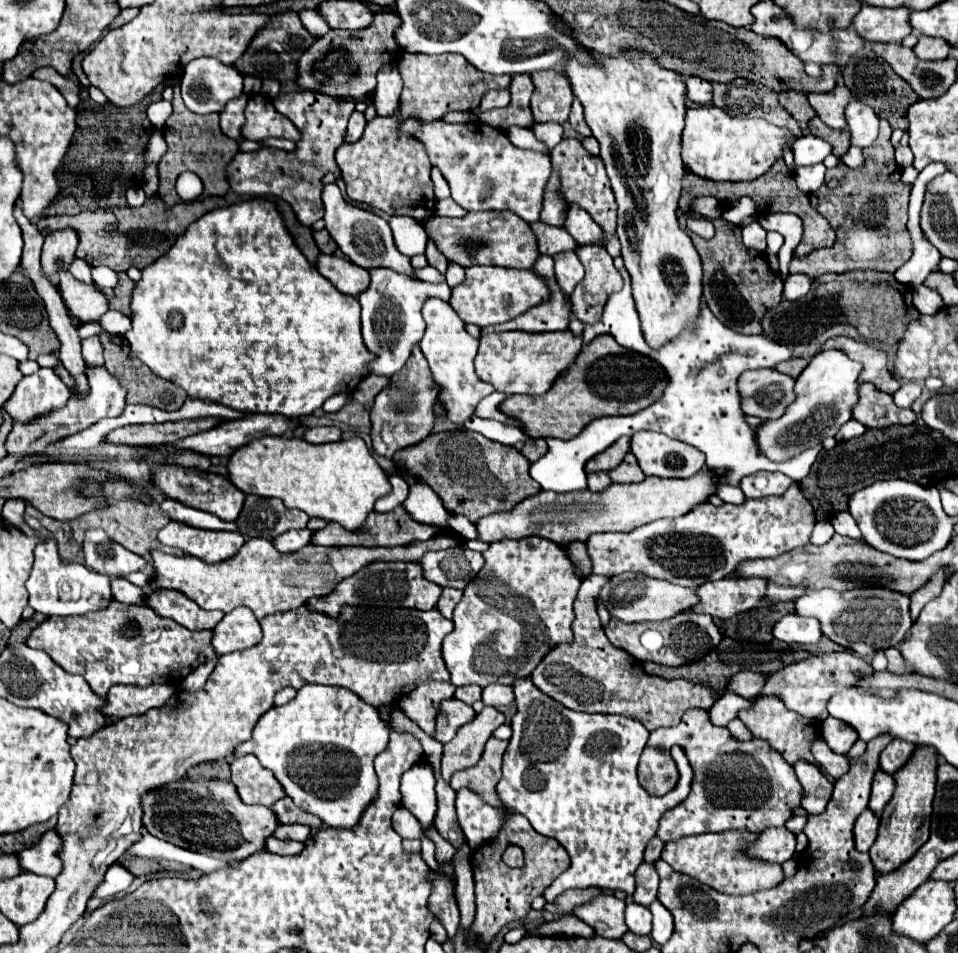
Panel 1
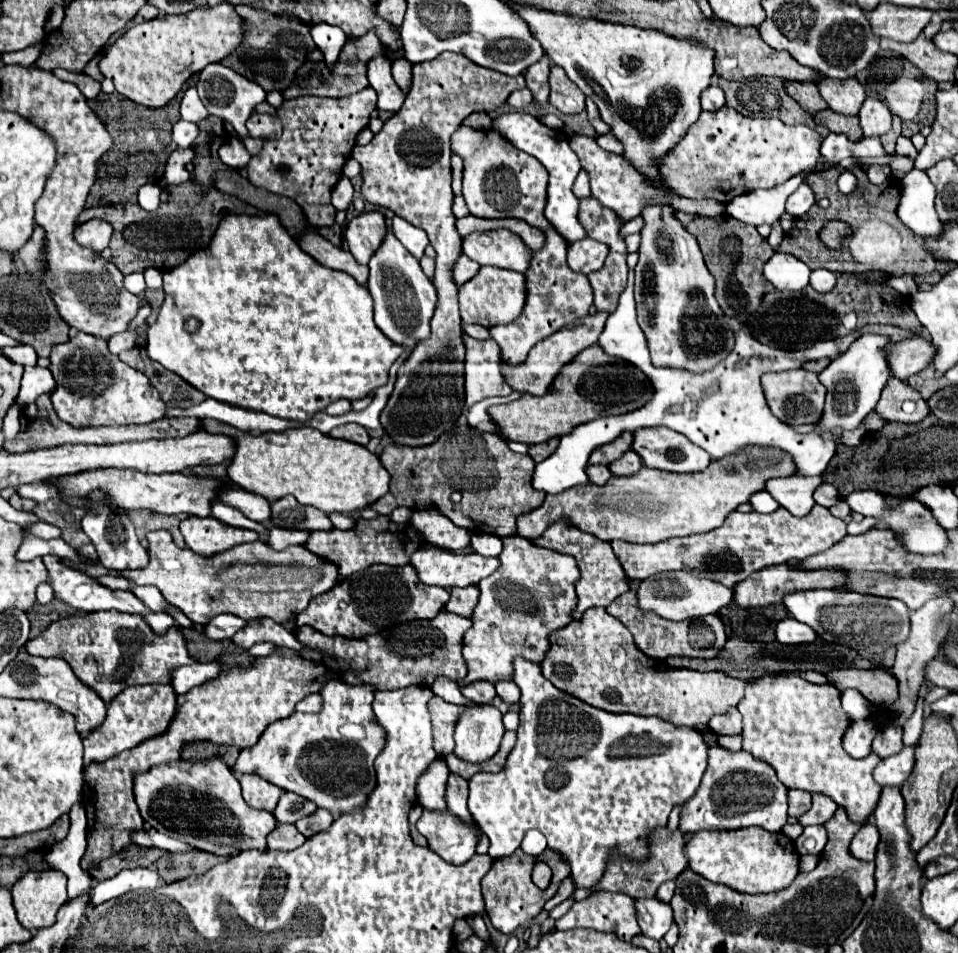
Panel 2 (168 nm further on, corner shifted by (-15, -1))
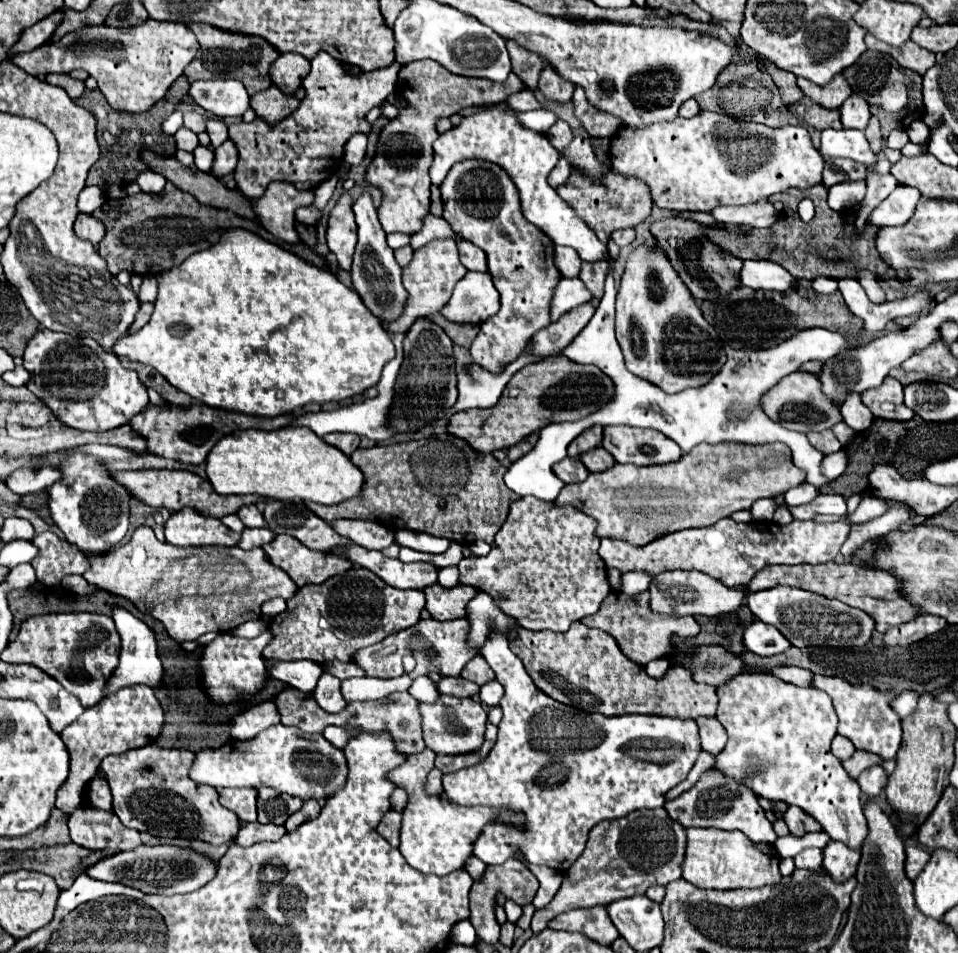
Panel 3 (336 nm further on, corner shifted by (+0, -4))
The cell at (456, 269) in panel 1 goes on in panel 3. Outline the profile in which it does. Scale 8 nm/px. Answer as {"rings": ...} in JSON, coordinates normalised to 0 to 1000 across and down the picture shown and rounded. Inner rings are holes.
{"rings":[[[452,252],[446,258],[431,264],[431,273],[421,281],[421,300],[425,304],[425,317],[419,334],[406,340],[408,348],[425,348],[435,334],[450,332],[458,327],[471,313],[473,300],[487,288],[487,281],[479,275],[477,252]]]}

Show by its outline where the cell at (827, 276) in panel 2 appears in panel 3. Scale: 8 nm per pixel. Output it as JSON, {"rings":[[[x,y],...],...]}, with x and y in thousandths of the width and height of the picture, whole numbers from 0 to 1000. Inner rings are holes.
{"rings":[[[857,290],[857,292],[851,292],[847,298],[849,298],[847,302],[855,308],[870,308],[874,304],[874,294],[870,294],[870,292],[859,292]]]}

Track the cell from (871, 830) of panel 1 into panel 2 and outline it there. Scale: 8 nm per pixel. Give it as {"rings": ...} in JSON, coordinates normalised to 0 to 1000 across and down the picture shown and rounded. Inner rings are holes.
{"rings":[[[902,864],[902,868],[898,868],[898,872],[894,874],[894,878],[889,880],[887,895],[894,897],[900,903],[912,903],[914,889],[919,885],[916,880],[919,880],[919,874],[914,872],[914,866]]]}

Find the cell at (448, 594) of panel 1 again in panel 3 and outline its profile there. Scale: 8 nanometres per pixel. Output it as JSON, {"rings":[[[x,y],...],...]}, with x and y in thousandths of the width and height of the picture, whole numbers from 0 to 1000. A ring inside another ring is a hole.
{"rings":[[[452,613],[446,615],[442,621],[446,627],[444,638],[454,651],[475,651],[485,648],[487,632],[492,632],[500,619],[485,613],[477,613],[475,617],[462,617],[460,613]]]}

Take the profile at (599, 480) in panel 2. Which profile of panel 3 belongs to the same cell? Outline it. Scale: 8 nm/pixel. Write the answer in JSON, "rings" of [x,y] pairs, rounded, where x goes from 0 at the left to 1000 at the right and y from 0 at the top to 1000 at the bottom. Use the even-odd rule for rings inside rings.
{"rings":[[[588,481],[586,485],[581,485],[581,489],[577,489],[577,495],[590,506],[590,508],[600,508],[600,506],[609,506],[615,499],[615,493],[604,485],[604,481]]]}

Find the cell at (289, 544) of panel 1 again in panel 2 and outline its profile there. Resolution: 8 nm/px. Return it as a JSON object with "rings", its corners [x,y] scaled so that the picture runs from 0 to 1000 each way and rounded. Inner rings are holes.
{"rings":[[[282,555],[282,563],[280,570],[286,576],[299,576],[305,572],[317,572],[324,563],[324,557],[311,557],[311,555]]]}

